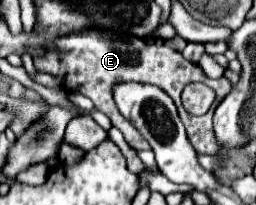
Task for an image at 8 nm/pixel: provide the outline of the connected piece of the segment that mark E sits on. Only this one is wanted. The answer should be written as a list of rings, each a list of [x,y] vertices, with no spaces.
[[[84,29],[84,33],[78,33],[78,35],[74,33],[74,37],[68,37],[66,45],[62,45],[62,47],[48,47],[44,51],[44,55],[34,57],[34,67],[40,73],[50,73],[54,77],[60,77],[64,81],[64,89],[68,93],[78,91],[84,97],[88,97],[94,103],[94,107],[98,111],[102,111],[104,115],[108,115],[112,125],[118,127],[124,133],[126,143],[132,149],[150,149],[150,145],[144,141],[144,137],[134,127],[130,127],[130,123],[116,109],[114,99],[112,99],[112,85],[124,83],[124,81],[148,81],[148,83],[156,81],[156,85],[162,87],[162,91],[166,91],[174,99],[174,103],[178,107],[178,115],[180,115],[182,123],[186,125],[186,133],[188,133],[190,143],[194,145],[196,151],[202,151],[202,143],[208,143],[208,139],[214,139],[212,113],[214,113],[216,105],[212,105],[206,115],[194,117],[194,115],[188,115],[188,111],[184,111],[184,107],[180,103],[180,93],[182,93],[182,89],[188,83],[200,81],[200,83],[208,85],[210,89],[214,89],[216,101],[220,101],[232,89],[232,83],[226,77],[208,79],[198,65],[186,61],[178,51],[166,49],[166,47],[162,47],[162,49],[164,51],[160,51],[160,47],[156,47],[156,45],[148,45],[142,39],[116,37],[116,35],[108,33],[108,31]]]

